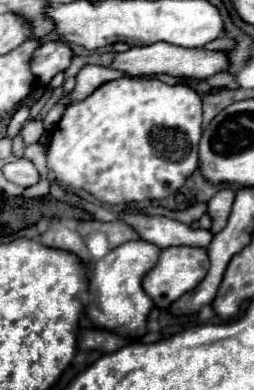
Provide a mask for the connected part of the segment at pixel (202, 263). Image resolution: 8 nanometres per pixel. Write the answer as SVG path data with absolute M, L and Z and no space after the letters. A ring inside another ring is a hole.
M166 247L162 249L156 265L144 275L142 287L148 293L148 297L156 303L156 307L166 309L170 303L174 303L180 295L194 289L208 271L208 255L200 247Z

